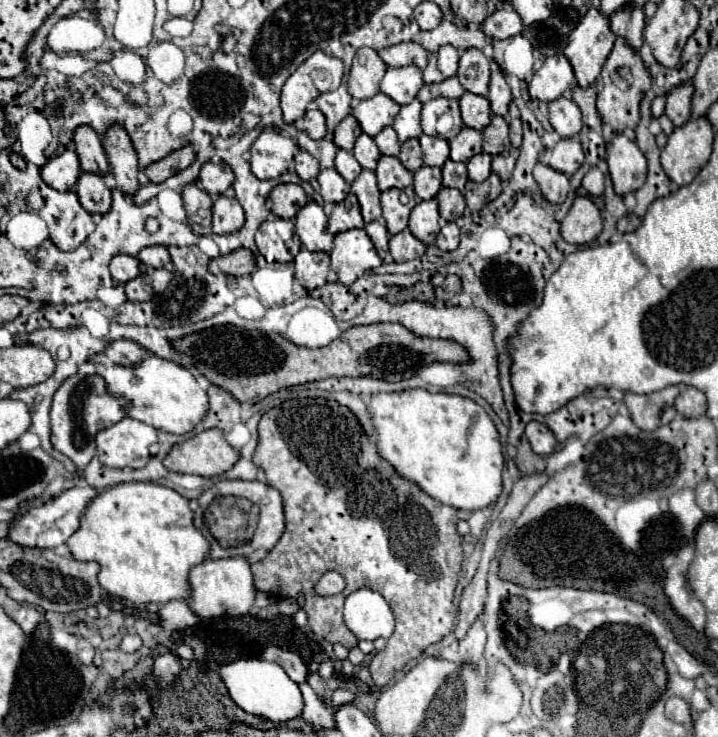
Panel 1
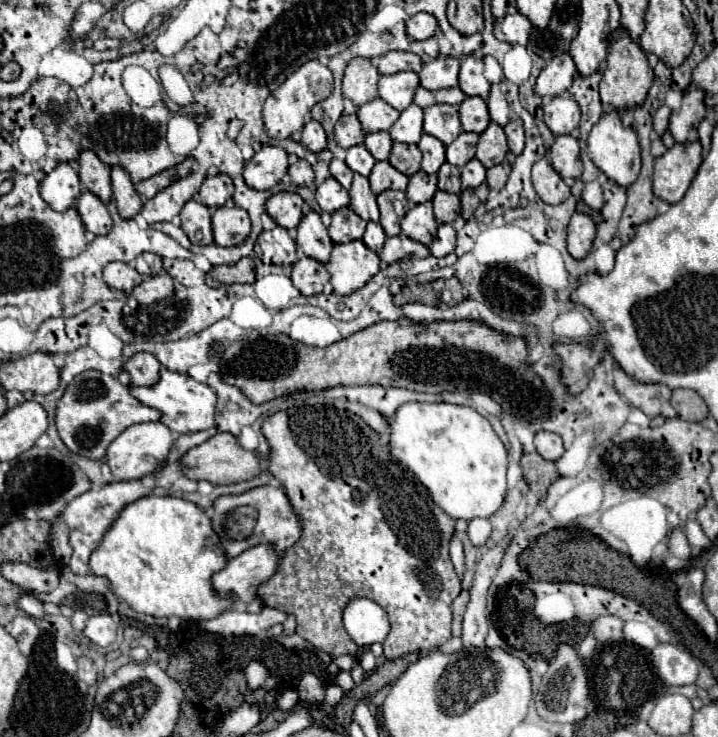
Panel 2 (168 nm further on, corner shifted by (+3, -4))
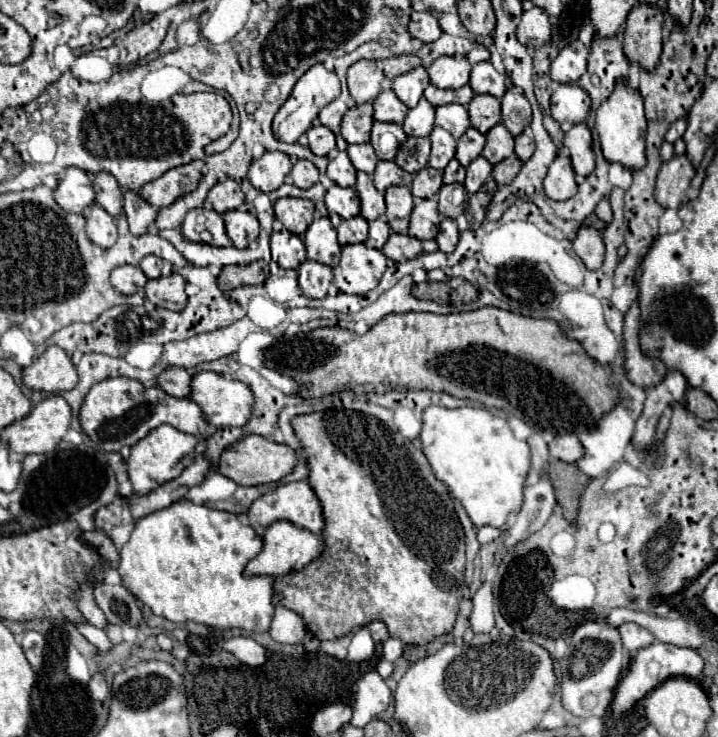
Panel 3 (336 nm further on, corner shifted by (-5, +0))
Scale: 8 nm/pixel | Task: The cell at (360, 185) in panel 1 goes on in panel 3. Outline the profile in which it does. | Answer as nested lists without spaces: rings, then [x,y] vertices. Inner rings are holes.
[[[357,173],[355,191],[357,191],[359,199],[361,199],[361,215],[367,221],[373,221],[373,219],[385,215],[385,197],[383,197],[383,193],[379,193],[375,189],[371,175]]]

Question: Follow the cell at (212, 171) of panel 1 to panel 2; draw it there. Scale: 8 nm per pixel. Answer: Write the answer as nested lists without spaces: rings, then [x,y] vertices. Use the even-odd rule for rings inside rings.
[[[223,173],[207,177],[199,191],[201,203],[211,209],[223,207],[231,199],[231,195],[233,195],[233,181],[229,175],[223,175]]]

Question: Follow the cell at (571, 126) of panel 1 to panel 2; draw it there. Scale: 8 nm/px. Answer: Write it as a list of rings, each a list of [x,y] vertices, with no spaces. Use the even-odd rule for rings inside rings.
[[[569,95],[545,99],[543,111],[545,111],[543,121],[555,135],[569,135],[579,125],[581,119],[579,103],[575,103],[575,99],[571,99]]]

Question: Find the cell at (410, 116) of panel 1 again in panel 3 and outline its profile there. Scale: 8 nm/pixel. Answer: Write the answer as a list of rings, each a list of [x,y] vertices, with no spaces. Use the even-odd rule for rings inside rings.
[[[421,99],[417,103],[417,107],[409,109],[401,127],[407,135],[429,137],[435,127],[435,107],[431,103],[427,103],[427,99]]]

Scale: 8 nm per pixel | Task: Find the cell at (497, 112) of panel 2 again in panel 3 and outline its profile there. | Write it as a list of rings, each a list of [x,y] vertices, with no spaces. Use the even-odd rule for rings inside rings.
[[[507,89],[501,99],[501,109],[503,109],[503,125],[509,129],[513,137],[519,135],[531,123],[531,105],[521,93]]]

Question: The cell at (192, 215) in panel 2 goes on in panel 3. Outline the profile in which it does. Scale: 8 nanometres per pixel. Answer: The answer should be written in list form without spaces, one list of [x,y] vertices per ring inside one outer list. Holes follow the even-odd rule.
[[[197,207],[191,209],[181,225],[181,233],[185,239],[189,241],[201,241],[201,233],[209,231],[213,235],[211,245],[217,247],[229,247],[231,241],[225,233],[225,225],[221,215],[215,209],[205,209],[205,207]]]

